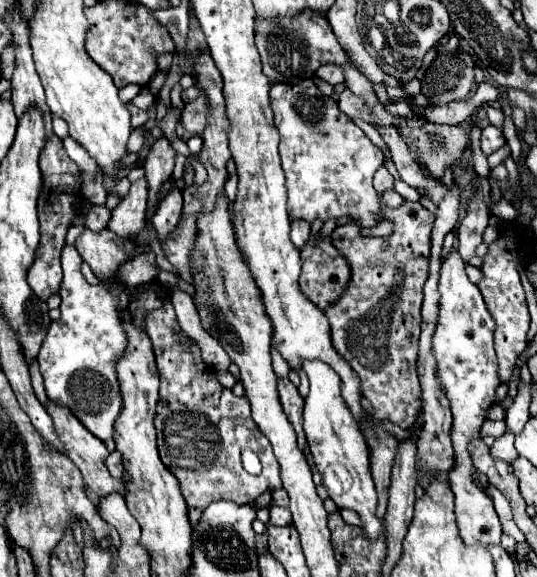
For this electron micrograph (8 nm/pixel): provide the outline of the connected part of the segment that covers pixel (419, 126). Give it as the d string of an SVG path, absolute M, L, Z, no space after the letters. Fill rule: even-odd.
M403 118L401 126L399 126L399 134L403 134L403 138L405 138L405 142L411 150L411 158L417 160L427 170L431 170L431 174L435 178L441 178L445 168L455 170L457 158L461 156L461 152L469 144L469 136L467 136L465 128L461 128L461 126L443 126L443 124L435 124L435 122L421 120L421 118L413 118L413 120Z

